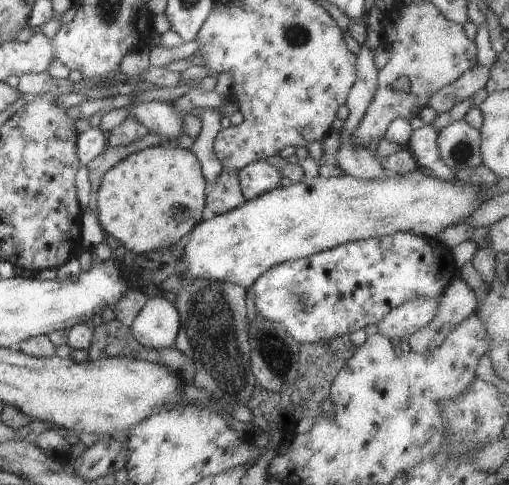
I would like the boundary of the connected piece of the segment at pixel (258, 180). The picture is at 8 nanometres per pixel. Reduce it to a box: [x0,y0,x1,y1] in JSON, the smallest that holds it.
[239,160,281,200]

